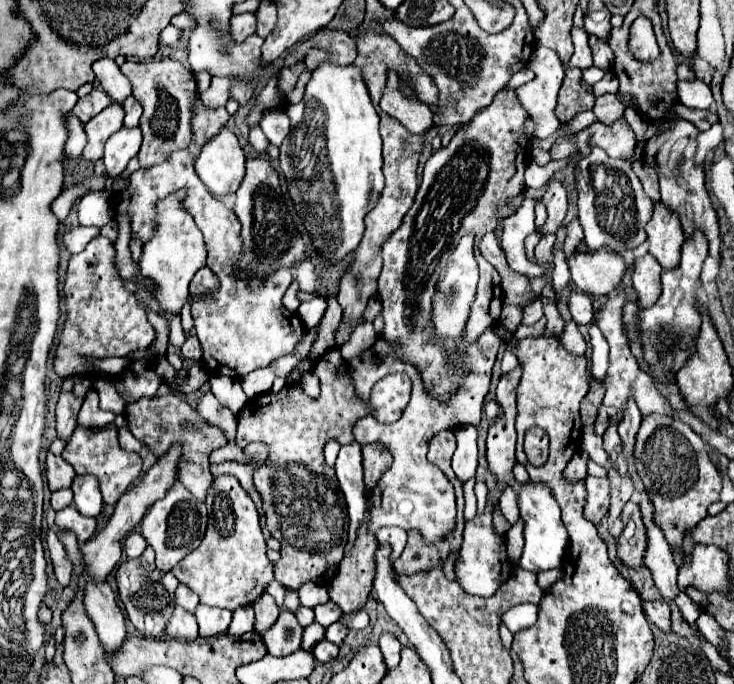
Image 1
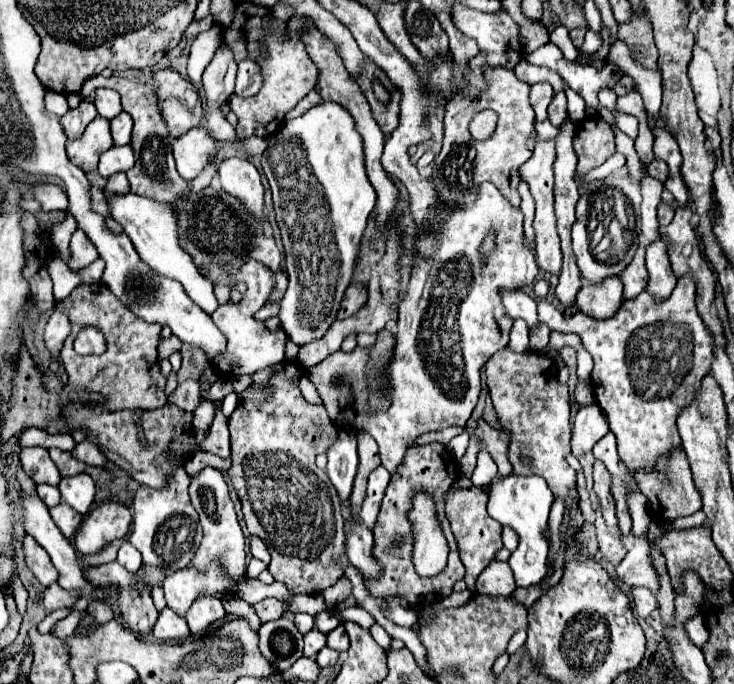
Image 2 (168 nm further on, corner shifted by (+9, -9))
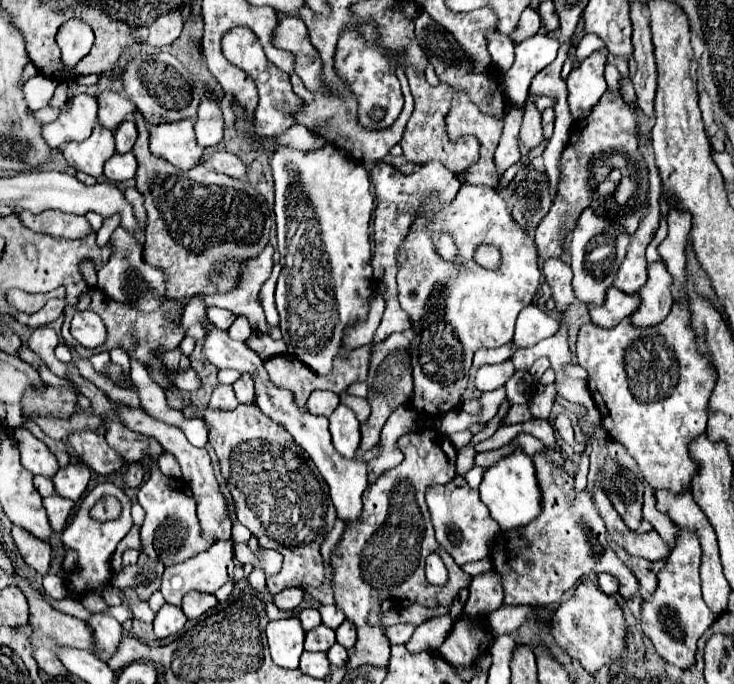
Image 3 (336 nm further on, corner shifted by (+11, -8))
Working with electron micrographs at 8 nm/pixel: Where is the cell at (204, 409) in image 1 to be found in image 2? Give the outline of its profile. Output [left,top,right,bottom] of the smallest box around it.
[167,379,201,413]

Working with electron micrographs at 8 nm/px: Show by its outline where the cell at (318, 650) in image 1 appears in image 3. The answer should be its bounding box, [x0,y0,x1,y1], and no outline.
[327,644,347,666]

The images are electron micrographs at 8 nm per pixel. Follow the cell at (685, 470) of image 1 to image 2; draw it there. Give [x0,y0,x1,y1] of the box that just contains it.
[635,449,701,521]

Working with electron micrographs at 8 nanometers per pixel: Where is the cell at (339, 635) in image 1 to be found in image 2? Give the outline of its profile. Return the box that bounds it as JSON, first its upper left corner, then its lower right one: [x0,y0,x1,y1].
[327,625,349,651]

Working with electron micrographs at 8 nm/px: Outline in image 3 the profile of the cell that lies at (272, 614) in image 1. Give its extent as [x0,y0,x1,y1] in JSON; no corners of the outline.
[273,588,303,612]

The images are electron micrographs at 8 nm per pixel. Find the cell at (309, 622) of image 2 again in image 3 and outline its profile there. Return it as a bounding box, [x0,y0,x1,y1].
[299,606,321,632]

